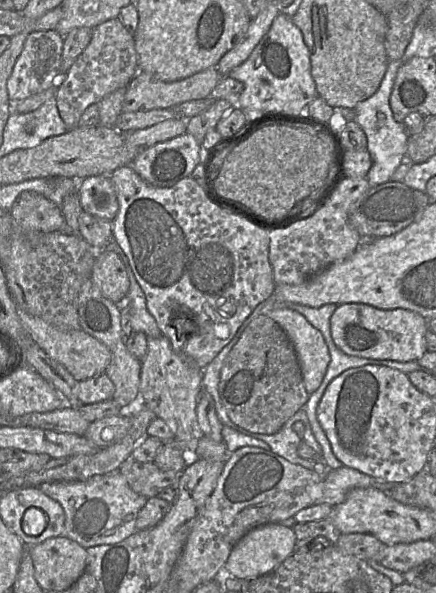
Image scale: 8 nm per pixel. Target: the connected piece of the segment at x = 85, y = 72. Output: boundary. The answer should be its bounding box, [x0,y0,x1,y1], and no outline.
[56,18,137,130]

